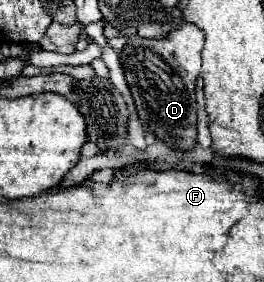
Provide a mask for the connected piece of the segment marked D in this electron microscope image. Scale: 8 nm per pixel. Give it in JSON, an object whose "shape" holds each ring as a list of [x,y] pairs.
{"shape":[[[182,24],[164,40],[130,36],[120,52],[120,64],[130,86],[140,122],[174,150],[192,150],[198,136],[196,78],[200,74],[200,52],[204,46],[202,30]]]}

